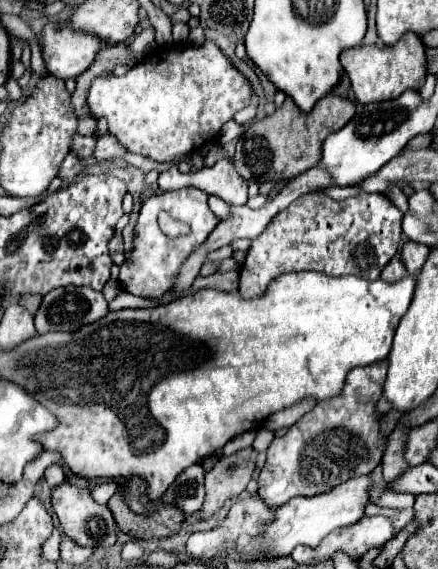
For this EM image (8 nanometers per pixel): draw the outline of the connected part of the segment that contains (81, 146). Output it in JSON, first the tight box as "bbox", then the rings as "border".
{"bbox":[71,134,95,158],"border":[[[79,134],[73,136],[71,152],[73,152],[77,158],[89,158],[89,156],[93,154],[93,148],[95,148],[93,136],[79,136]]]}

